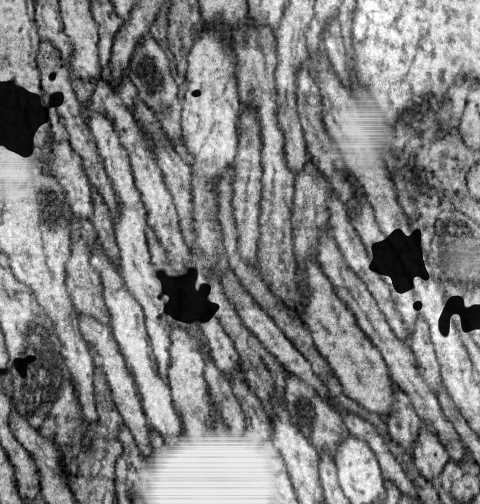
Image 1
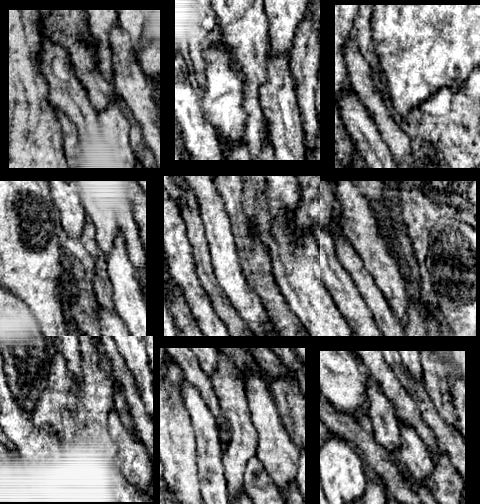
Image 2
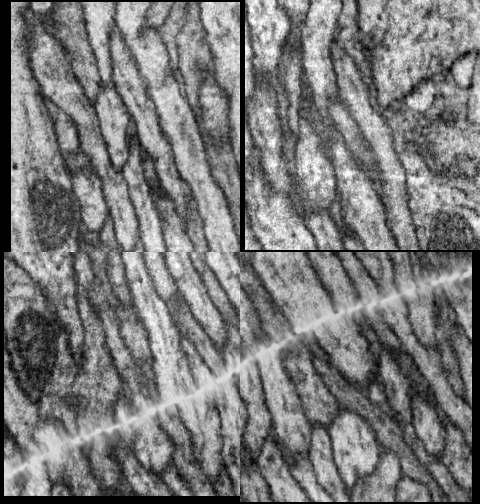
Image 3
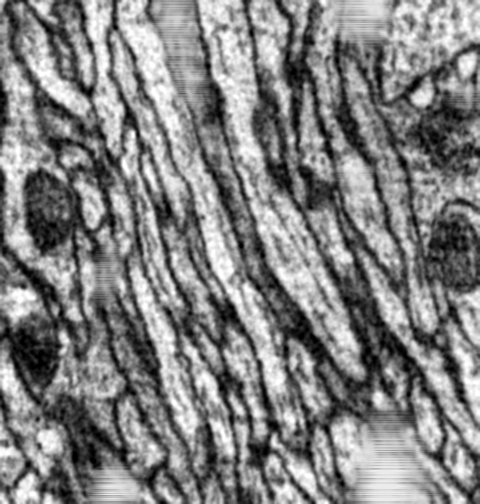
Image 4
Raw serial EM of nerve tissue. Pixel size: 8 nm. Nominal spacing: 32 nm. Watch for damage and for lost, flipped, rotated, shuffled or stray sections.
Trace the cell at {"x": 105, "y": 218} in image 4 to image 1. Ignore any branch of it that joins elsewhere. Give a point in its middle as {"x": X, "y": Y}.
{"x": 68, "y": 164}

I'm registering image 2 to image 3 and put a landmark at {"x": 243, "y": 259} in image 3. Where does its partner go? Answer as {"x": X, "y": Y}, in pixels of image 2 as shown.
{"x": 262, "y": 267}

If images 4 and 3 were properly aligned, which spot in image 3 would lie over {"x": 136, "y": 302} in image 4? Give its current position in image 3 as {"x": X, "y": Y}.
{"x": 133, "y": 297}

